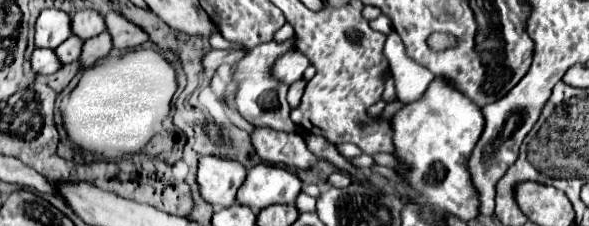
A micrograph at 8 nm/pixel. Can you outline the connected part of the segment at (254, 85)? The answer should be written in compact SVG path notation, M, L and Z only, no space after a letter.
M295 37L277 43L261 43L255 49L251 49L235 67L233 73L233 83L235 83L235 95L233 95L233 107L241 113L243 119L247 119L251 125L265 125L265 127L273 127L277 131L287 131L287 133L295 133L295 125L289 119L289 103L287 103L287 85L279 79L273 77L271 69L273 63L287 51L295 49Z

